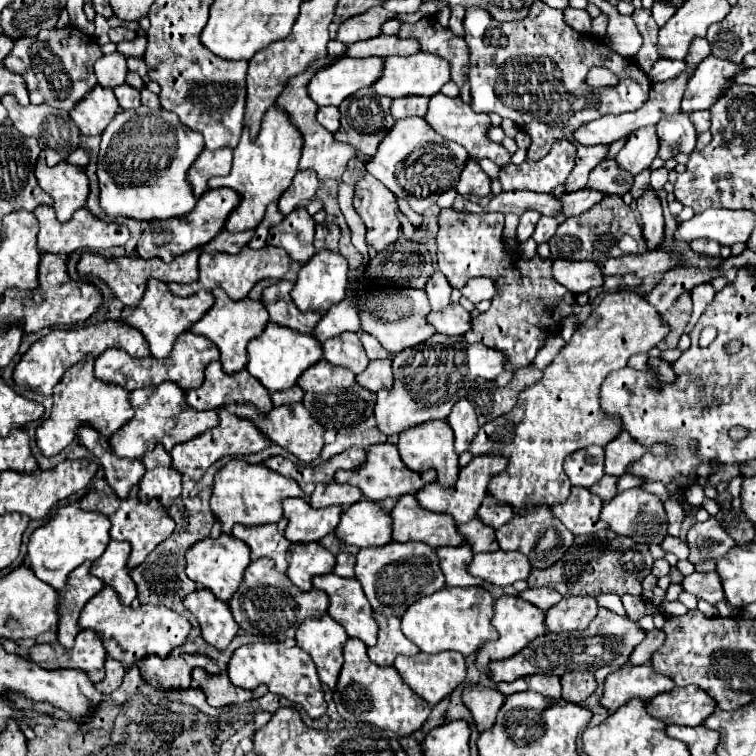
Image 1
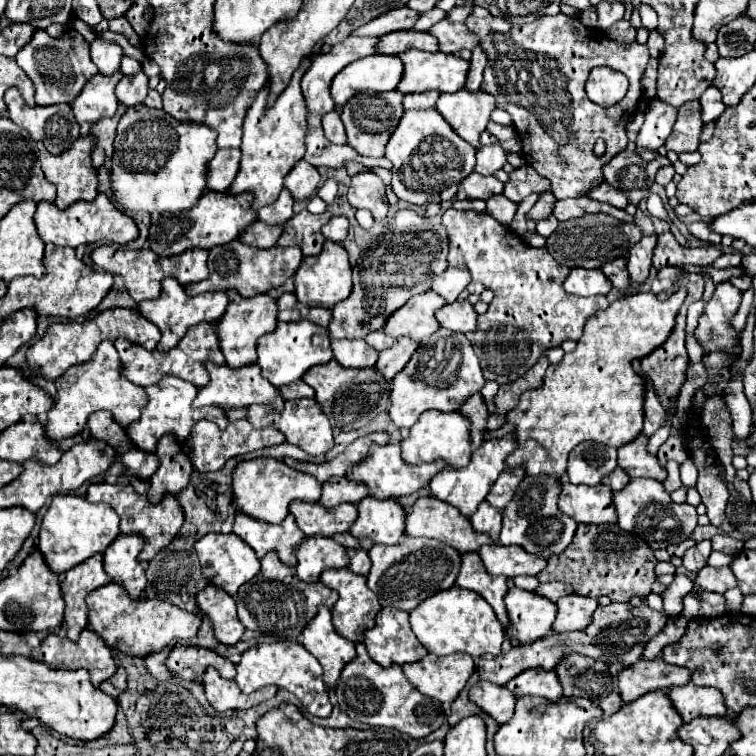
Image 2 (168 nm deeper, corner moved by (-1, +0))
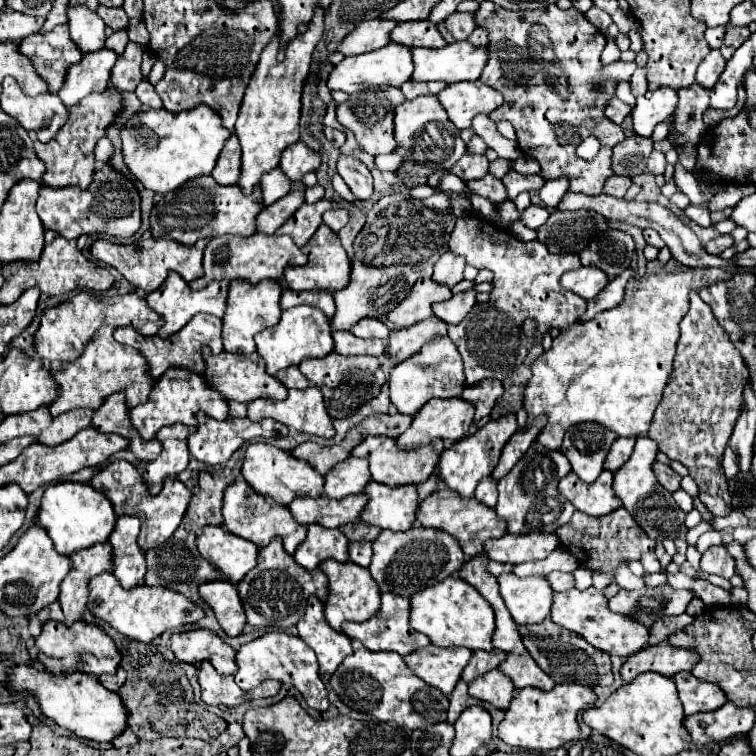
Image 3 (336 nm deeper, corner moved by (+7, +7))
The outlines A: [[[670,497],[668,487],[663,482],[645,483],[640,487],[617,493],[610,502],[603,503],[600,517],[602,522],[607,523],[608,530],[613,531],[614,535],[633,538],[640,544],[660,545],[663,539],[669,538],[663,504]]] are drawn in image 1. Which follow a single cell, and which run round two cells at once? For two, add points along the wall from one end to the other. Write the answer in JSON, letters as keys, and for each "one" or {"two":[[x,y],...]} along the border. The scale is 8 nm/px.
{"A":{"two":[[639,487],[653,493],[663,502]]}}

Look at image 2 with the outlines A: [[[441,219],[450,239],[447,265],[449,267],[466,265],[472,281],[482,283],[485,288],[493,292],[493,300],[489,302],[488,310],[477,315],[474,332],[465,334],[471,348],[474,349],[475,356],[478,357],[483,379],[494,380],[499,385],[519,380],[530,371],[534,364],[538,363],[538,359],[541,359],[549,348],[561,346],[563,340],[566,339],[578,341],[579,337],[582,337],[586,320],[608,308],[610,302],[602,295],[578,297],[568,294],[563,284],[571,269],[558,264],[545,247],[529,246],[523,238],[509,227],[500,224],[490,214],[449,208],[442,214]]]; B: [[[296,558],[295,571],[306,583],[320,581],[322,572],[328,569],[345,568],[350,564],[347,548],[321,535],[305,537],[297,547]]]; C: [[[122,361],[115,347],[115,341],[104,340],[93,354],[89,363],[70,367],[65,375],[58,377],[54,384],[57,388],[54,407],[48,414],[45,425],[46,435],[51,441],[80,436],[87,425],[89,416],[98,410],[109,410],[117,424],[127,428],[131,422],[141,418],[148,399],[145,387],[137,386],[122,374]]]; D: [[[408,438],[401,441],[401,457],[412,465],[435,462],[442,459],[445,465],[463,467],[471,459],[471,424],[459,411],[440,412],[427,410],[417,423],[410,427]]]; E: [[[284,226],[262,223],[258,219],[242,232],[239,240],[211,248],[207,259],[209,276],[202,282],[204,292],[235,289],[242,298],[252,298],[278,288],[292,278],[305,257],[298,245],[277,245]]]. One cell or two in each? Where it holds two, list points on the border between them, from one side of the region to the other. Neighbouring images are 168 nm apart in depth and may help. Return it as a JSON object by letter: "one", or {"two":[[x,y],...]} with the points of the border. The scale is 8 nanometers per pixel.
{"A":"one","B":"one","C":"one","D":"one","E":{"two":[[238,240],[256,247],[277,245]]}}

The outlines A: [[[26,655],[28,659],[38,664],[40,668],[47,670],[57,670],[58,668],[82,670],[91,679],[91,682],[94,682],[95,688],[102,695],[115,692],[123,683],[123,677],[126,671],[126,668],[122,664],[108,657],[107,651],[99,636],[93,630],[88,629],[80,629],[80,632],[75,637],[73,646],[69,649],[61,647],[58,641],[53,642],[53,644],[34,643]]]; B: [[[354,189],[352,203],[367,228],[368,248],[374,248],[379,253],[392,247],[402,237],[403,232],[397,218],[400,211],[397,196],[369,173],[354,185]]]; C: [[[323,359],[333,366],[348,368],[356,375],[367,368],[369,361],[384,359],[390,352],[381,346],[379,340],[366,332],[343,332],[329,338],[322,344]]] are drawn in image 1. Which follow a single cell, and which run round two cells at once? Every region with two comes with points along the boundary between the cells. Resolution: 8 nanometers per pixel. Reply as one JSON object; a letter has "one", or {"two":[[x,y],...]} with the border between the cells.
{"A":{"two":[[107,656],[103,664],[104,676],[94,683]]},"B":"one","C":{"two":[[360,333],[360,343],[369,360]]}}

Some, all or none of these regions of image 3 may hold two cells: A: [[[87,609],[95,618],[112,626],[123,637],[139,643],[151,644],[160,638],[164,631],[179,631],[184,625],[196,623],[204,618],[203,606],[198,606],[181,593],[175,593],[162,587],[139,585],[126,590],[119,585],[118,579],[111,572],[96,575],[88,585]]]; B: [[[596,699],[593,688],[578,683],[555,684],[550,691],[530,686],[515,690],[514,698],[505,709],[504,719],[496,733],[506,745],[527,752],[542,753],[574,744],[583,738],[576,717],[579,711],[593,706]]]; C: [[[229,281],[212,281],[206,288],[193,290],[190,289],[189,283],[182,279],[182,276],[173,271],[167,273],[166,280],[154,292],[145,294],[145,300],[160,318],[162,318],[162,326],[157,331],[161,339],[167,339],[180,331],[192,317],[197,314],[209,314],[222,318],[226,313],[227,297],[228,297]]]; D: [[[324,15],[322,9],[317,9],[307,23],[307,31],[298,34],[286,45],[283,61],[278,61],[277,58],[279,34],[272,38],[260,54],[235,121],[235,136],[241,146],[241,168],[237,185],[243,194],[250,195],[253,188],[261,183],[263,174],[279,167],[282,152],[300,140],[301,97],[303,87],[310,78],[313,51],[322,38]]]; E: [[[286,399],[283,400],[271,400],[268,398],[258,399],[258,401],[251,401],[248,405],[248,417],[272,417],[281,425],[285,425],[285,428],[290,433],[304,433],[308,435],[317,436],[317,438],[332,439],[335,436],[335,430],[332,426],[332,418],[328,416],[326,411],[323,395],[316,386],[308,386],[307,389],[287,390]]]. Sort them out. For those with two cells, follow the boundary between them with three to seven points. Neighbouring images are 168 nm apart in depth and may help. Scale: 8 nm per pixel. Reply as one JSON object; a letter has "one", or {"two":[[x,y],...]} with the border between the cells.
{"A":"one","B":"one","C":"one","D":"one","E":"one"}

